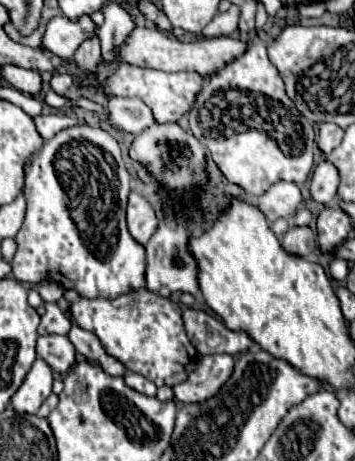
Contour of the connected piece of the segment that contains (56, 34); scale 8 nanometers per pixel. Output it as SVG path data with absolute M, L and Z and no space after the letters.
M57 16L51 18L51 22L47 24L43 46L55 56L63 60L71 60L75 50L93 36L95 36L95 22L89 16L83 16L77 22Z

